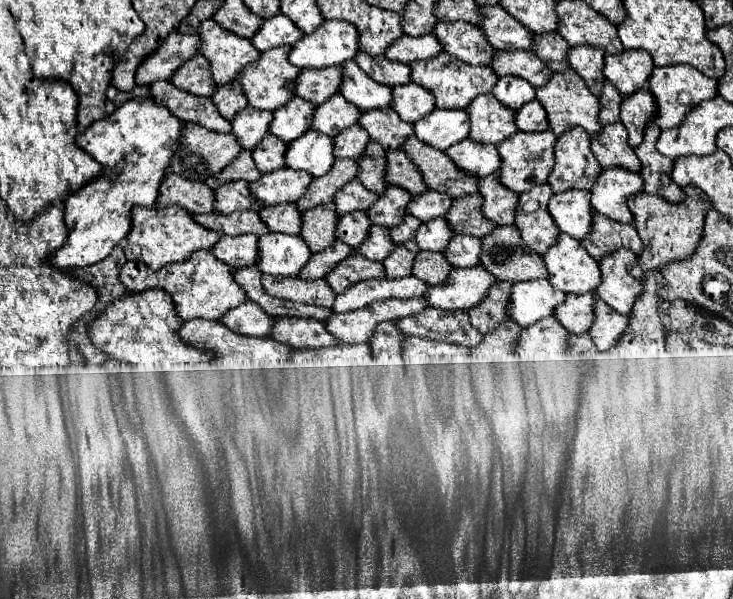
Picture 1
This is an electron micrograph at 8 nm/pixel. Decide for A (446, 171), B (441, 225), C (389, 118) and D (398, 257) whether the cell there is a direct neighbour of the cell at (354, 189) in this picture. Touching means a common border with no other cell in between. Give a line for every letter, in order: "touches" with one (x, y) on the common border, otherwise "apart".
A: apart
B: apart
C: apart
D: apart

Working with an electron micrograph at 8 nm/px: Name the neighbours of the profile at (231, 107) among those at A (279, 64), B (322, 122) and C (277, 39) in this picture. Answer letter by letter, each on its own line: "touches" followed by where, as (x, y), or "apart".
A: touches (243, 91)
B: apart
C: apart

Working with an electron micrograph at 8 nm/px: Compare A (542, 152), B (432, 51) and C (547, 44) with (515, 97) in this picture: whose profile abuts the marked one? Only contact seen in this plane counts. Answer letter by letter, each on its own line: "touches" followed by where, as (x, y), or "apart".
A: apart
B: apart
C: apart

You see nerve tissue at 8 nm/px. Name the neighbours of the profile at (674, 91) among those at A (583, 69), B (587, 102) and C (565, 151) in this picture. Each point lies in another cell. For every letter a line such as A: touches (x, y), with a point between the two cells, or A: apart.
A: apart
B: apart
C: apart

